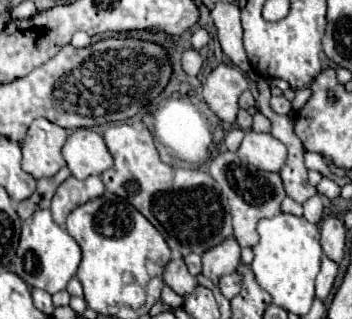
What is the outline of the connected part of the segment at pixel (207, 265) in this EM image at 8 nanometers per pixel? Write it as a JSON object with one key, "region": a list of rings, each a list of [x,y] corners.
{"region":[[[234,236],[218,244],[218,248],[210,248],[210,252],[202,254],[202,274],[210,278],[214,284],[218,282],[220,276],[236,272],[238,264],[240,264],[240,246],[234,240]]]}

